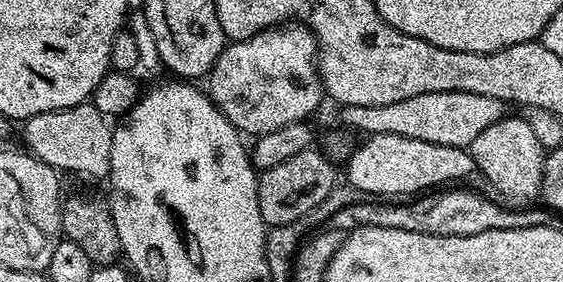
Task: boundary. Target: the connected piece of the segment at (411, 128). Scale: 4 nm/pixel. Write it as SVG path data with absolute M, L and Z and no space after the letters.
M426 92L400 103L385 104L381 107L362 107L357 104L340 106L337 117L344 128L376 133L399 134L421 142L437 143L438 146L468 148L473 139L493 123L506 116L506 102L472 92Z

